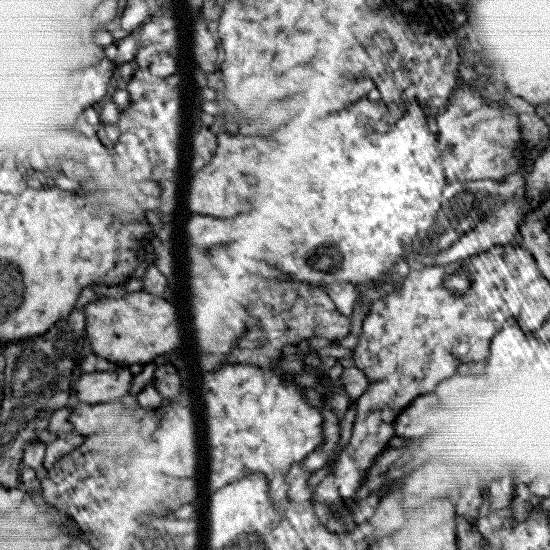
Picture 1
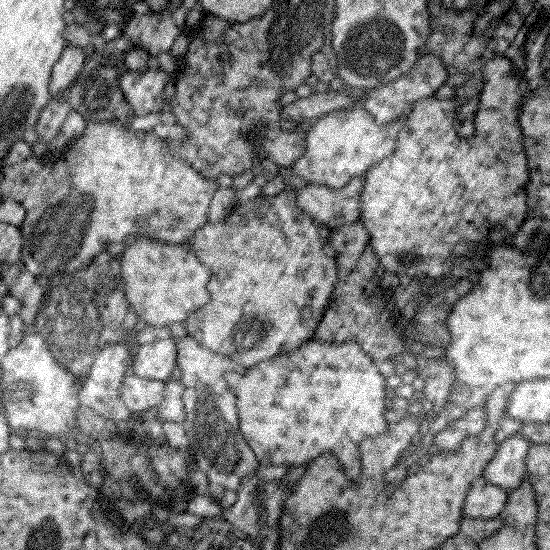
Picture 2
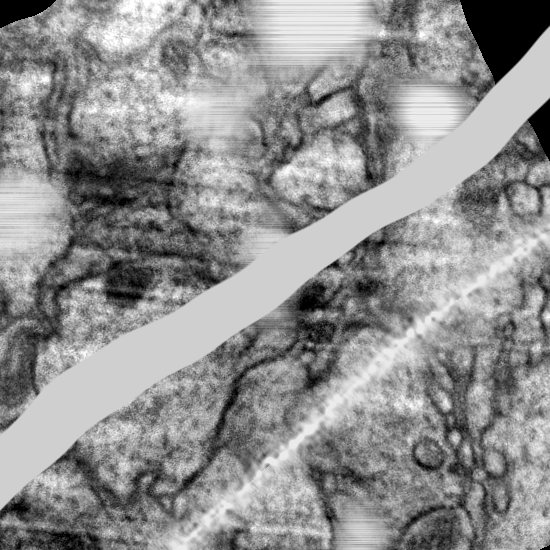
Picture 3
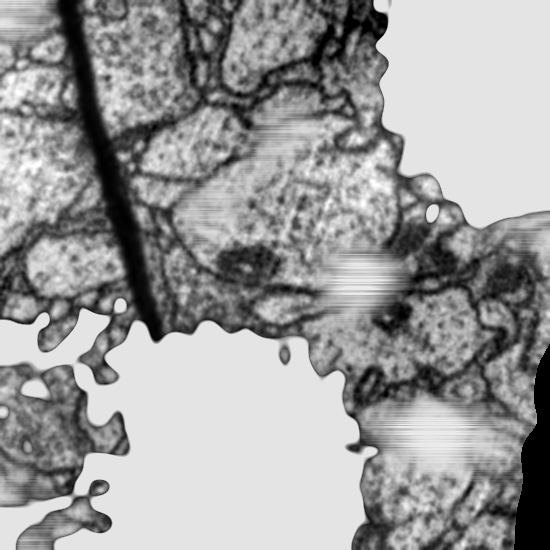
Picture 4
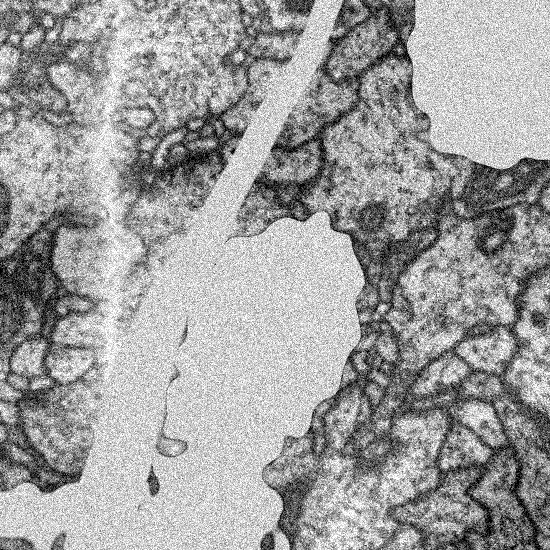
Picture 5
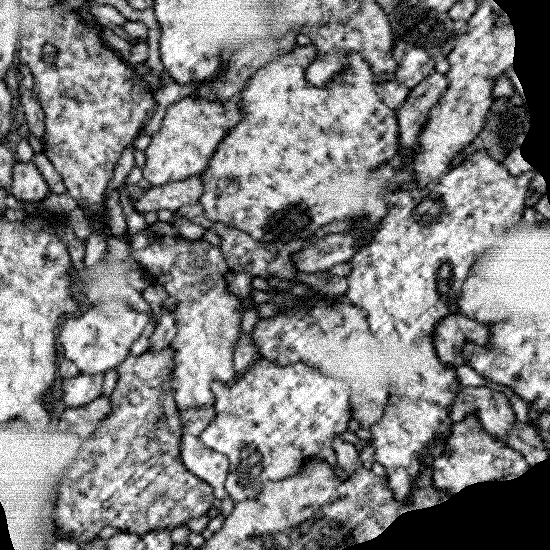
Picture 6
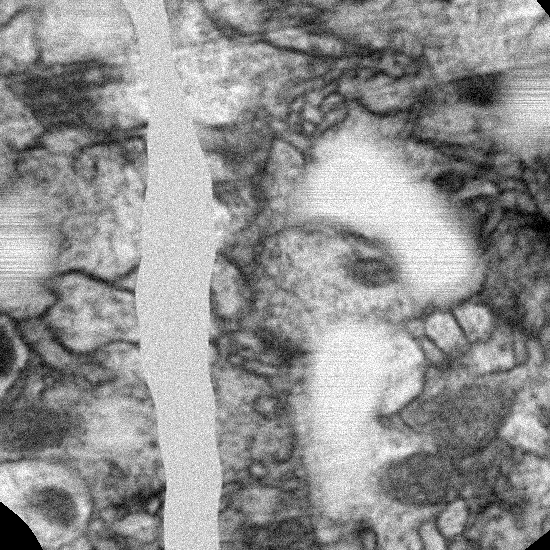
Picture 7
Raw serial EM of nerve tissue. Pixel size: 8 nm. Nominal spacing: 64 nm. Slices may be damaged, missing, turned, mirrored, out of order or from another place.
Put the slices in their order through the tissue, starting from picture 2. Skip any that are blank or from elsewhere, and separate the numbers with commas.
2, 7, 5, 1, 3, 4, 6

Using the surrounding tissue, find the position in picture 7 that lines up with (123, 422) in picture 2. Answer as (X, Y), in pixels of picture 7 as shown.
(504, 315)

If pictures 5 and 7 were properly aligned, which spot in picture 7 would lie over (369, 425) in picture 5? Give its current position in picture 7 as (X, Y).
(394, 66)

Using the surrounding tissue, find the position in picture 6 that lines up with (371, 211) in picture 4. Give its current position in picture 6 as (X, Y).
(366, 120)

